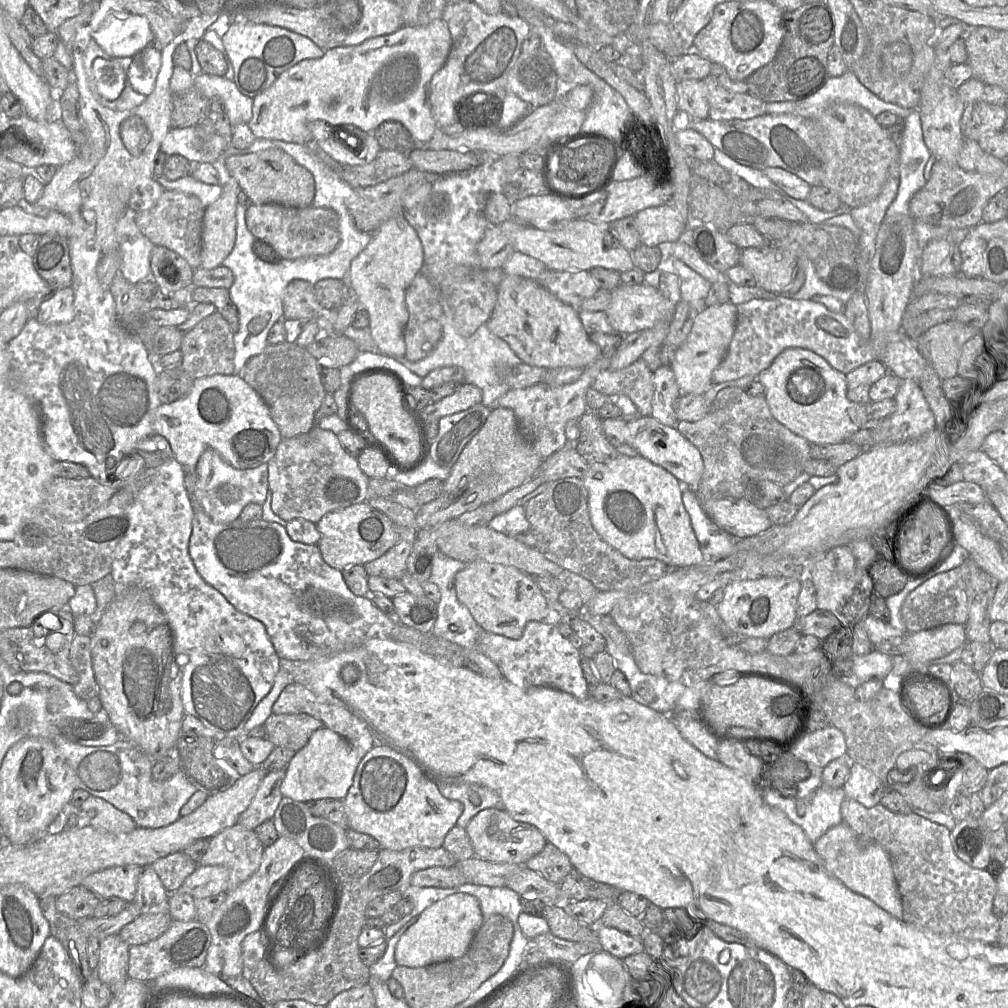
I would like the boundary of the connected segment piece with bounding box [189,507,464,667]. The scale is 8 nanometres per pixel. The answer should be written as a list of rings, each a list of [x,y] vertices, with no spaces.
[[[196,507],[194,509],[192,532],[189,540],[189,555],[195,568],[200,576],[209,585],[217,589],[224,597],[240,612],[247,614],[260,622],[262,622],[266,628],[267,634],[281,659],[299,660],[299,661],[311,661],[320,657],[324,657],[333,652],[350,649],[361,645],[365,641],[371,638],[389,639],[399,642],[405,642],[411,644],[424,652],[437,659],[438,661],[455,667],[464,666],[463,664],[463,649],[454,642],[448,641],[444,638],[435,636],[432,632],[424,633],[413,627],[408,627],[394,618],[379,610],[373,603],[370,596],[357,596],[351,592],[348,588],[342,571],[331,567],[325,562],[319,546],[317,544],[304,544],[301,542],[295,542],[288,534],[286,526],[278,524],[276,522],[265,521],[264,519],[255,520],[242,520],[238,517],[236,520],[229,523],[215,523],[202,509]]]

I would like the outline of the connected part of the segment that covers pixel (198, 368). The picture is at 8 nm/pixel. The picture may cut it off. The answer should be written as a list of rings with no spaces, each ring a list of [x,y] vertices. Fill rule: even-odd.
[[[212,313],[183,335],[179,349],[183,355],[180,367],[193,379],[212,375],[232,375],[235,352],[233,334],[220,313]]]

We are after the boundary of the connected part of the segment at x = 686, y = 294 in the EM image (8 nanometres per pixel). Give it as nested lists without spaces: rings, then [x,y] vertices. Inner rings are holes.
[[[676,258],[673,259],[671,267],[665,269],[670,269],[679,276],[681,299],[688,302],[689,305],[698,313],[704,310],[706,307],[705,300],[711,287],[711,283],[684,262]]]

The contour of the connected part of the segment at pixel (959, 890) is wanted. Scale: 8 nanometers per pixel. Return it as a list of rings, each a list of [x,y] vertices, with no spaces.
[[[851,798],[843,800],[841,815],[842,823],[848,825],[862,841],[877,843],[888,853],[902,900],[904,922],[937,934],[997,944],[1000,919],[993,913],[993,901],[997,894],[996,877],[988,869],[969,866],[956,855],[951,830],[916,813],[894,813],[880,803],[867,808]]]

